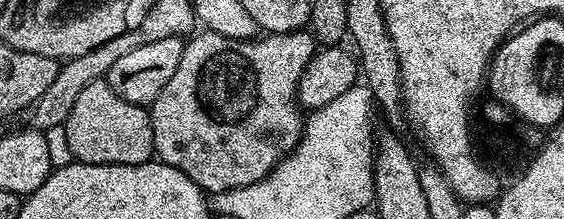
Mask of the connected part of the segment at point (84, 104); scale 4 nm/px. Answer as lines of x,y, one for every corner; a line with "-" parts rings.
105,79
88,83
80,91
72,111
68,111
64,132
71,158
85,165
143,165
155,156
149,112
141,105
128,103
128,99
120,99

